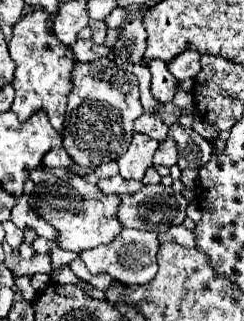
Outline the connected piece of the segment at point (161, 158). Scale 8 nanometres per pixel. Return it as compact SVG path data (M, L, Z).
M167 137L163 143L159 143L153 165L165 165L165 167L177 165L177 149L175 149L175 141L171 141L171 137Z

